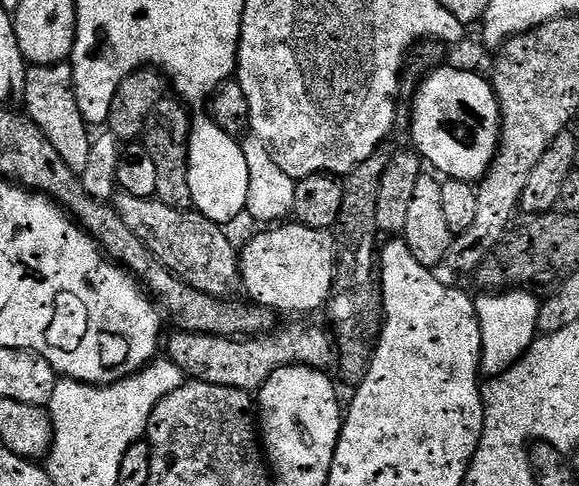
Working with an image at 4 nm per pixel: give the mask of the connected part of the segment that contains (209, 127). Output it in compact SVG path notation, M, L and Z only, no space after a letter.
M208 115L192 121L189 130L189 181L191 182L191 198L193 208L202 212L211 222L222 226L229 226L229 223L245 212L247 202L247 190L249 189L249 175L247 174L247 158L243 158L241 144L234 137L229 136L222 128Z

